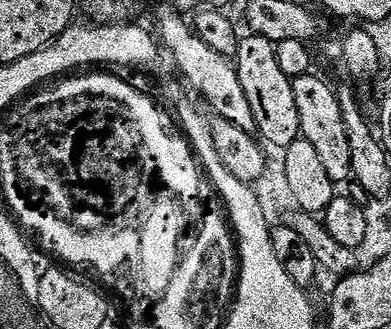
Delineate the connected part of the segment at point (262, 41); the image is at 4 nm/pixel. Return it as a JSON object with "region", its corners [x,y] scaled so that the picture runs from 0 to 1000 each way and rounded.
{"region":[[[627,103],[604,134],[598,195],[609,246],[619,258],[619,283],[639,313],[642,340],[662,419],[688,450],[724,453],[742,444],[749,429],[770,419],[767,371],[762,368],[762,316],[752,307],[747,243],[731,222],[721,222],[721,198],[711,198],[706,134],[693,131],[680,112]]]}

